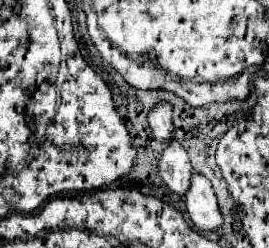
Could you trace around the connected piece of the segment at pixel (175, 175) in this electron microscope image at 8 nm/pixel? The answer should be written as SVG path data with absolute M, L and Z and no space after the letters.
M170 142L170 146L166 146L166 150L162 152L160 158L160 178L164 180L164 184L178 196L186 196L188 188L190 188L190 176L192 176L192 166L190 166L190 158L188 152L180 146L180 142Z

